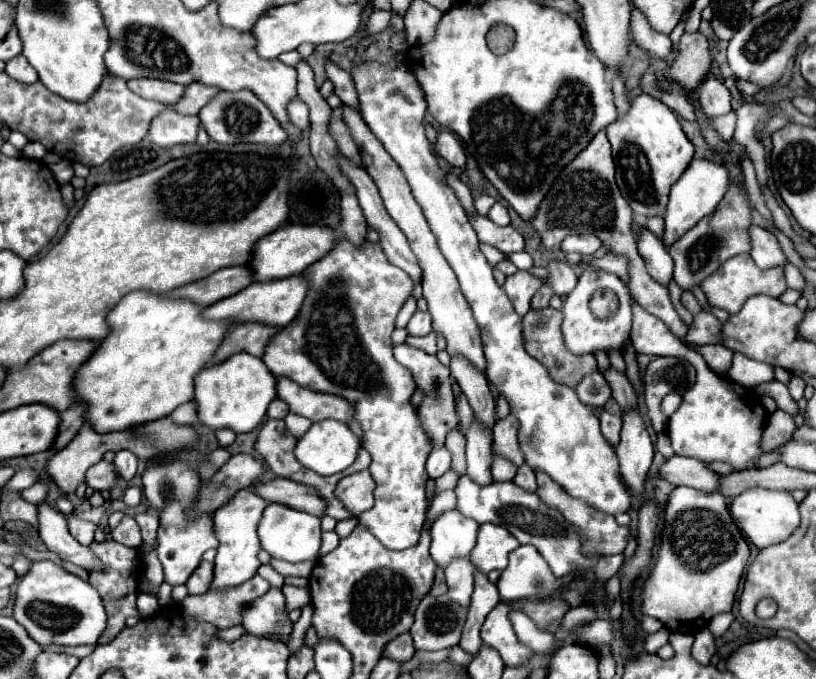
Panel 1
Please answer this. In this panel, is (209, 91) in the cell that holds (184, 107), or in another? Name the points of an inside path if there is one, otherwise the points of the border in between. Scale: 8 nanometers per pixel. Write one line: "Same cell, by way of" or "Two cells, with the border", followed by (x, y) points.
Same cell, by way of (197, 102)

